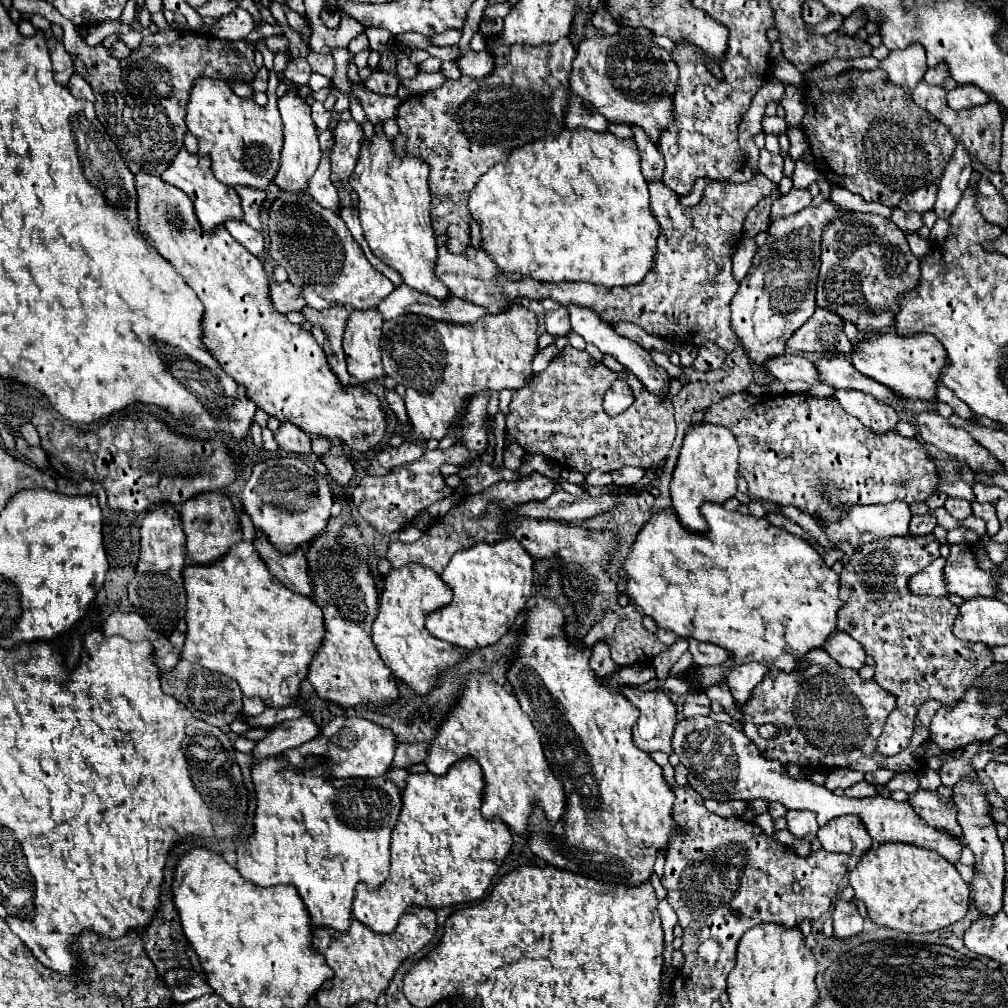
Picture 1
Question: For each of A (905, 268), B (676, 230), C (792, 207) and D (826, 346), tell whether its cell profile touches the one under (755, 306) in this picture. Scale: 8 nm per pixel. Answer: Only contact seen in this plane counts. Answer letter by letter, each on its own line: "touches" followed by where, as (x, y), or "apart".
A: touches (820, 257)
B: touches (730, 314)
C: touches (791, 215)
D: touches (799, 328)

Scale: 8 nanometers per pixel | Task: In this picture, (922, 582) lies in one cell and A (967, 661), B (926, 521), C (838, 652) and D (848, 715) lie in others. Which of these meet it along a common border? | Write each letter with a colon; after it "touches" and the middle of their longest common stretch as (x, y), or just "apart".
A: touches (923, 594)
B: apart
C: apart
D: apart

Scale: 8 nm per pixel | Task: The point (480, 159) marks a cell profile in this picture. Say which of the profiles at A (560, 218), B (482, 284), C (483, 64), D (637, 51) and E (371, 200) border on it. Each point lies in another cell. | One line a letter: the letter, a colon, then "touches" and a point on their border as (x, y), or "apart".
A: touches (504, 162)
B: touches (448, 249)
C: touches (488, 73)
D: touches (570, 73)
E: touches (428, 190)

